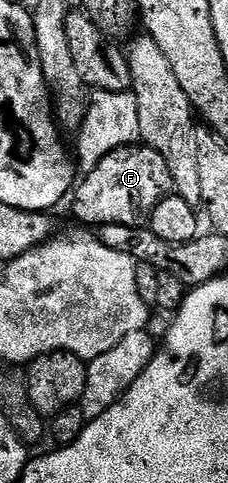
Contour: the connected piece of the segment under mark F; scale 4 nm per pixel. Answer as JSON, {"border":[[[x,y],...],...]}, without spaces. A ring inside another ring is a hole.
{"border":[[[135,142],[127,144],[124,148],[118,148],[112,154],[105,156],[92,171],[85,173],[77,181],[72,192],[74,216],[80,223],[94,224],[93,226],[119,224],[120,226],[140,228],[149,221],[152,210],[156,210],[156,206],[160,206],[162,199],[173,192],[172,170],[168,170],[168,162],[164,162],[164,154]]]}

